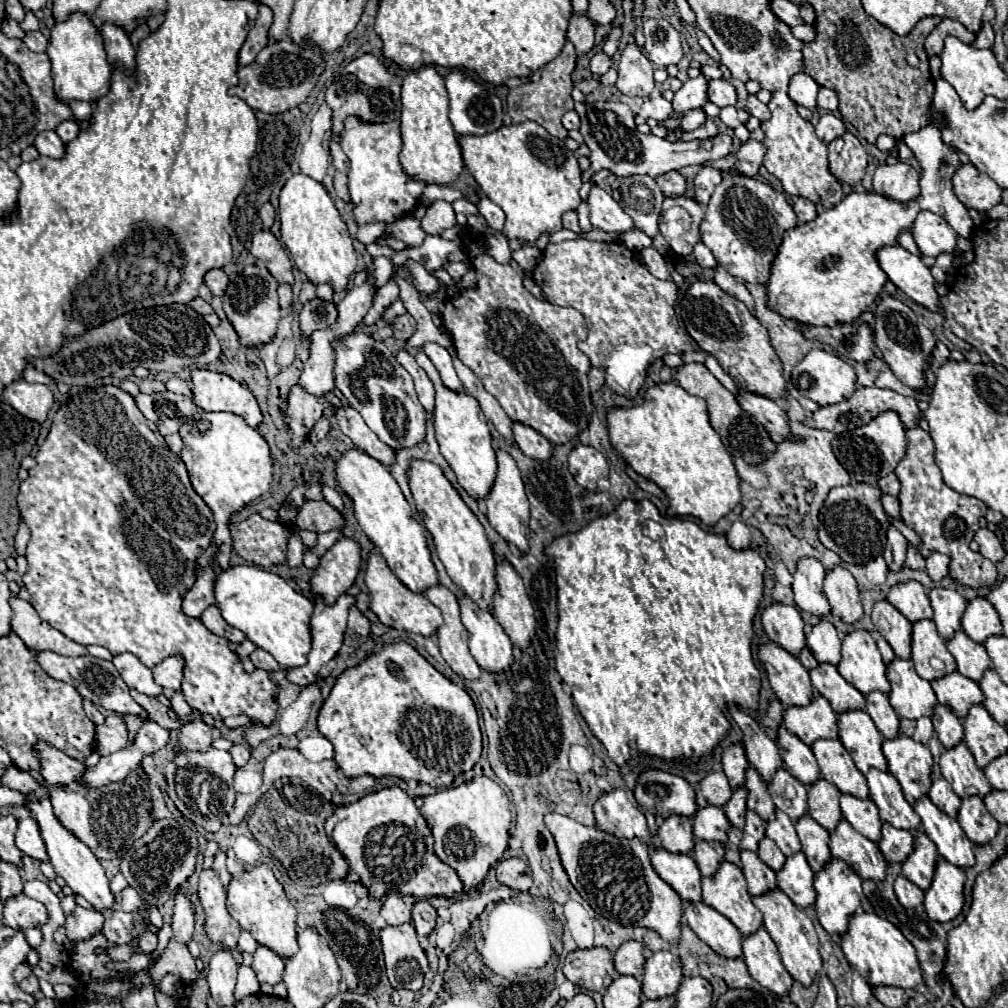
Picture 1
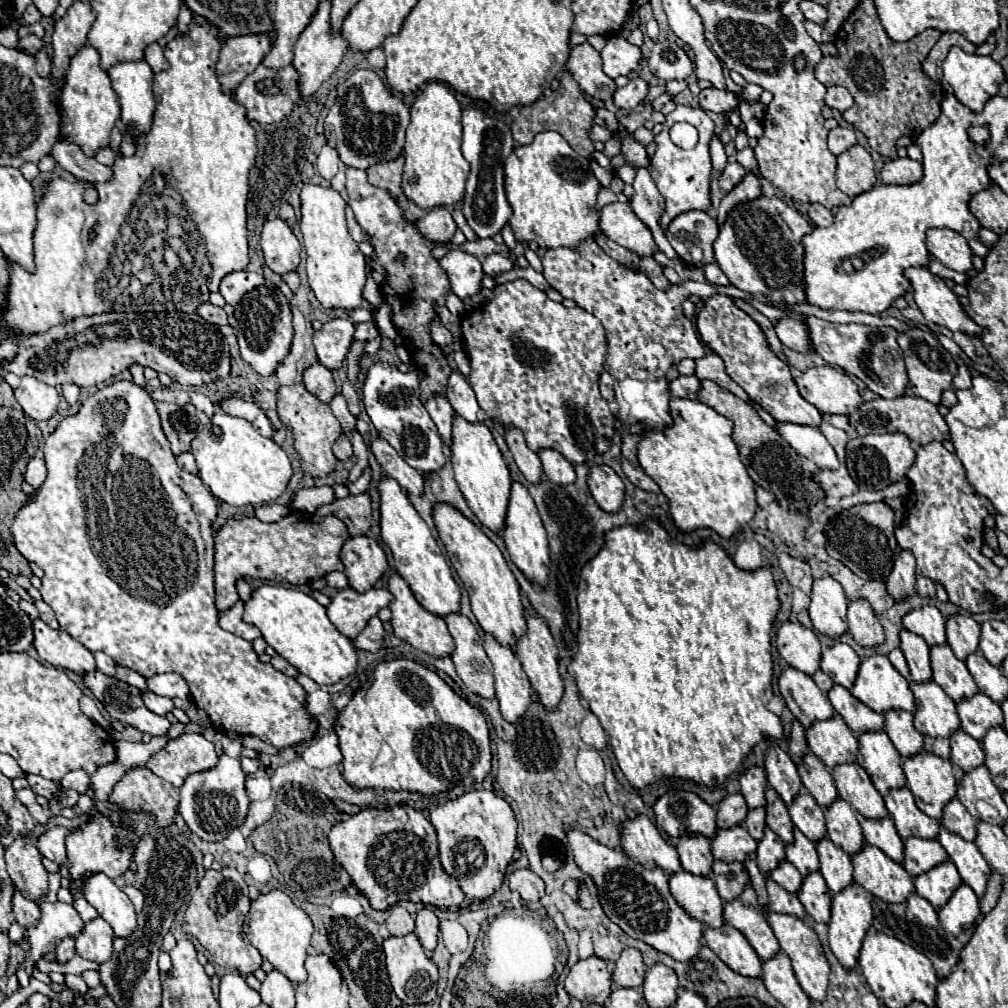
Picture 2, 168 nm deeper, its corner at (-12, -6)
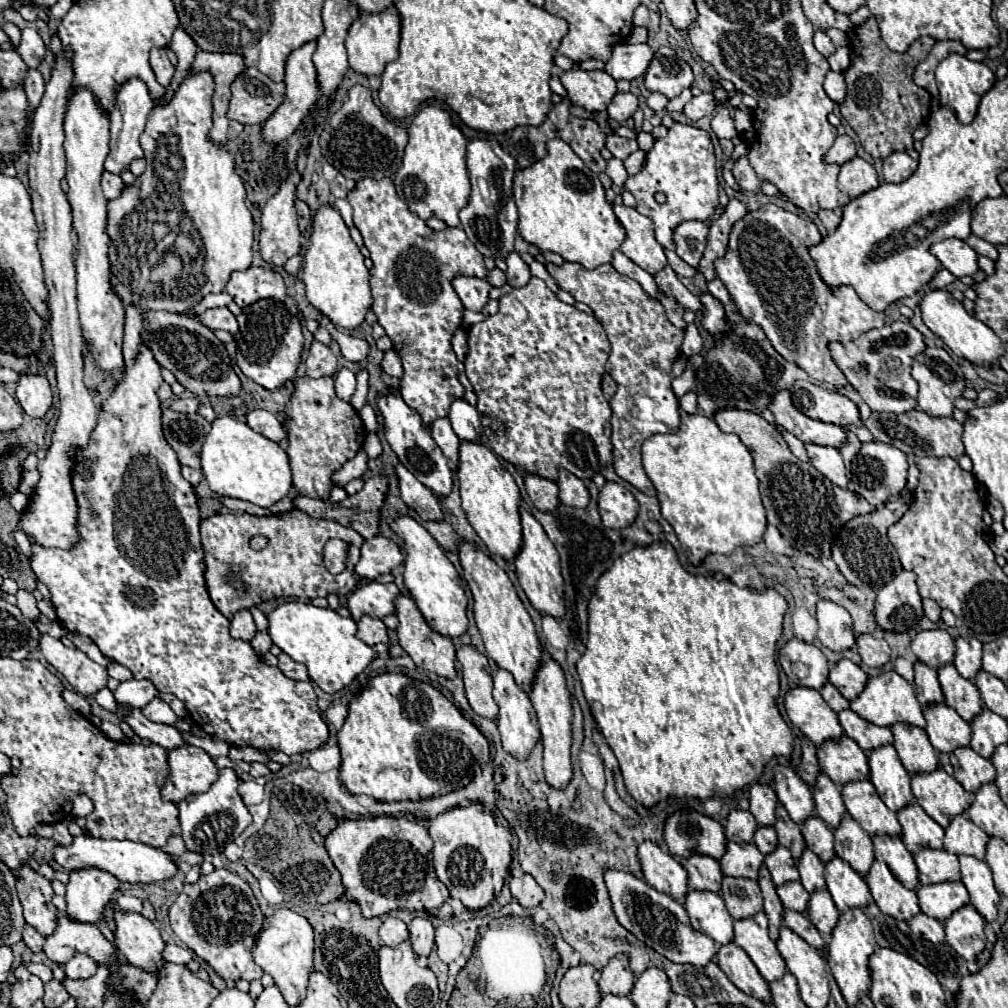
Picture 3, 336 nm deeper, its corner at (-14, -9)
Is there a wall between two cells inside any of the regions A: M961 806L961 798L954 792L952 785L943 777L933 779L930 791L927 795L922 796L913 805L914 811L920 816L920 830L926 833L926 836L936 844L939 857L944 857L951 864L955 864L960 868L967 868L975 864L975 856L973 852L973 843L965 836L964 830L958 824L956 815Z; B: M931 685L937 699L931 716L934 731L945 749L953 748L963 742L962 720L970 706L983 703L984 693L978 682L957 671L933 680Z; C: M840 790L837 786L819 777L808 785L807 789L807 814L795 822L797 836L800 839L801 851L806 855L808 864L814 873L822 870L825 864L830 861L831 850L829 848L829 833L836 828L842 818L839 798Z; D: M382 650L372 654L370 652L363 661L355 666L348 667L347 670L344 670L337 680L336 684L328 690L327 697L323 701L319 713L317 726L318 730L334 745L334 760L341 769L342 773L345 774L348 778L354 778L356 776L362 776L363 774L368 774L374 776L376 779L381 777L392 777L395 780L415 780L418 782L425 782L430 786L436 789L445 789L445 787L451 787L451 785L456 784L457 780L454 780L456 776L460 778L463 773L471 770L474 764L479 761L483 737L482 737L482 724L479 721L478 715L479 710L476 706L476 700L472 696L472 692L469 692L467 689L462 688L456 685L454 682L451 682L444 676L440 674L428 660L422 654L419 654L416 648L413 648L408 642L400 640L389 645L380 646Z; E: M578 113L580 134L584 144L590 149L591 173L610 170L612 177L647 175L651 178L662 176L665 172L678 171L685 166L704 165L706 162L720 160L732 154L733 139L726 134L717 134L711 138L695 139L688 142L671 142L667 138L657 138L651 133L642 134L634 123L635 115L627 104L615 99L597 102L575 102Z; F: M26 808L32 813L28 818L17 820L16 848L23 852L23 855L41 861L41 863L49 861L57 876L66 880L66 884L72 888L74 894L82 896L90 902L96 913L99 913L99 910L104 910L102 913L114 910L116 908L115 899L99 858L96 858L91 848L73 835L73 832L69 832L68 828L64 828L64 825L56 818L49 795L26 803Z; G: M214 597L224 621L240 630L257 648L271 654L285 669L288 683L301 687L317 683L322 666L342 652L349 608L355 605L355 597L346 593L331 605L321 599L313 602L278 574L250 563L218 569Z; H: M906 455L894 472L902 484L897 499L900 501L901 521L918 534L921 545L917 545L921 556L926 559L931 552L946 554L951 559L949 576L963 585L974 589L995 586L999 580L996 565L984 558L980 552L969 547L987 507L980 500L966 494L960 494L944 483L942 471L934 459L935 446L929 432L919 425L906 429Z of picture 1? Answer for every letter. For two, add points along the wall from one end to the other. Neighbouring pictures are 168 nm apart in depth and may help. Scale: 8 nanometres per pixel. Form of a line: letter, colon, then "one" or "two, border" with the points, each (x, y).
A: two, border (927, 794), (943, 811), (955, 818)
B: two, border (937, 703), (943, 703), (962, 719)
C: two, border (807, 812), (818, 822), (829, 832)
D: one
E: one
F: two, border (31, 814), (39, 829), (39, 834), (49, 860)
G: two, border (314, 602), (309, 622), (310, 648), (308, 658), (302, 665), (285, 669)
H: one

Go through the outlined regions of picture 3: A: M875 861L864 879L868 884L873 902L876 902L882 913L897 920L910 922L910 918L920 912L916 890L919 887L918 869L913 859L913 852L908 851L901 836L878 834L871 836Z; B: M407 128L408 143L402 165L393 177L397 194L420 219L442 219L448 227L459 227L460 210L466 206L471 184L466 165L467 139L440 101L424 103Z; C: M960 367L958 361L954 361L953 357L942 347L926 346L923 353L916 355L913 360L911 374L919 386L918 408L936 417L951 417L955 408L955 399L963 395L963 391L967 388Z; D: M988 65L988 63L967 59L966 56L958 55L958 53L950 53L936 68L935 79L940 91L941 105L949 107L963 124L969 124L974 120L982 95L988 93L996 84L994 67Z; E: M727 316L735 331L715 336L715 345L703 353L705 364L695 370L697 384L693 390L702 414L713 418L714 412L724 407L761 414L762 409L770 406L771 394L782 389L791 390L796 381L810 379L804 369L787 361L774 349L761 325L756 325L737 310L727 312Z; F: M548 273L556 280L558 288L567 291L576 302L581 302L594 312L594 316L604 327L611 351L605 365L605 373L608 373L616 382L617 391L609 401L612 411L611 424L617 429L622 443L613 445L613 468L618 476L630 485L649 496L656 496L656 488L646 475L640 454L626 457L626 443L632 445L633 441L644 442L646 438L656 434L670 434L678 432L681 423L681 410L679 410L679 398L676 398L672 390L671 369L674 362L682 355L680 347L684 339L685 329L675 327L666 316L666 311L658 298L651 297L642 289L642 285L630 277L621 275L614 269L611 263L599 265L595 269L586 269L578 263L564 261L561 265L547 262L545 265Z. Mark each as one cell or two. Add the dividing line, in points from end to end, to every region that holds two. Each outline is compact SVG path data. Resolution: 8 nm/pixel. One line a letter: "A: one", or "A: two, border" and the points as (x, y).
A: two, border (875, 860), (881, 860), (906, 886), (915, 890)
B: one
C: one
D: one
E: one
F: one

